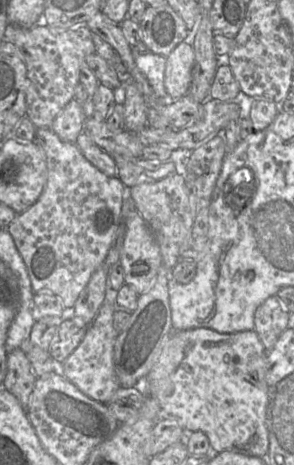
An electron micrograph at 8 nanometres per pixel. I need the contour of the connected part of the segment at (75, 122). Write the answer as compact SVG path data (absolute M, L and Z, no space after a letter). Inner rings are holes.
M73 99L53 120L50 129L64 142L75 143L84 131L86 108Z

